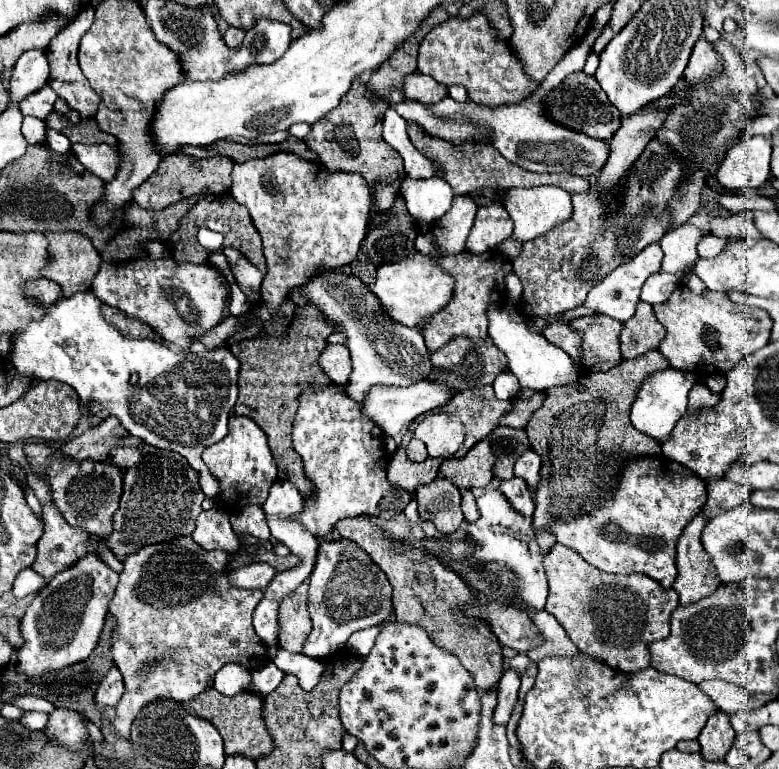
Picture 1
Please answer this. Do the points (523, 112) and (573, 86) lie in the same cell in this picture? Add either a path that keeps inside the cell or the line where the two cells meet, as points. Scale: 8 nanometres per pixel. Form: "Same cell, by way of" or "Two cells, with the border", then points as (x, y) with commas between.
Two cells, with the border (568, 78), (565, 78), (565, 81), (556, 90), (553, 90), (545, 100), (545, 105), (551, 118), (573, 130), (584, 132), (593, 138), (608, 141)

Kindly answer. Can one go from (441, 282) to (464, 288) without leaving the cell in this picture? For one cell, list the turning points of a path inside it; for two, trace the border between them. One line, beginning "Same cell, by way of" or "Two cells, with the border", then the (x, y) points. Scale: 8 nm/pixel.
Two cells, with the border (426, 319), (429, 319), (435, 312), (444, 308), (451, 301), (454, 290), (454, 278), (447, 274), (447, 272), (442, 271), (434, 263), (437, 256)

